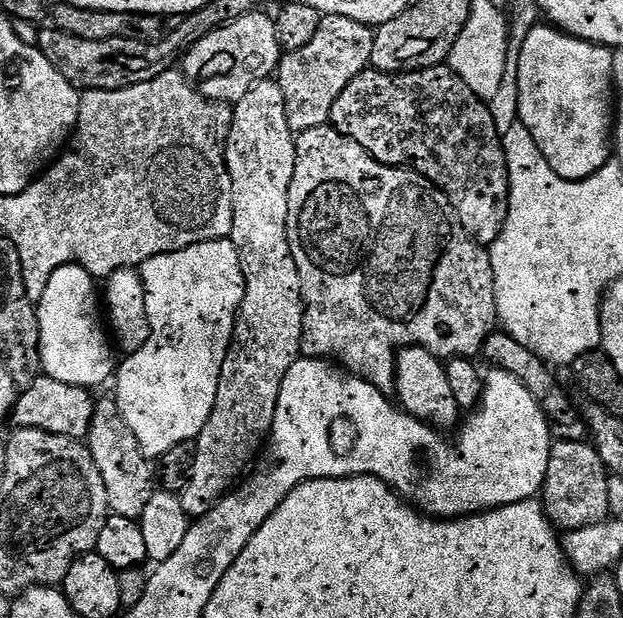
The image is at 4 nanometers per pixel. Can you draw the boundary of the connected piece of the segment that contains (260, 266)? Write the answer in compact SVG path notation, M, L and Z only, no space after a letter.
M277 79L256 82L233 105L234 121L226 143L226 165L232 178L232 226L229 239L234 241L240 254L240 266L244 270L246 289L244 302L240 302L238 316L234 320L234 337L224 358L224 370L220 374L220 390L216 390L216 406L204 422L198 439L193 441L194 461L181 490L182 505L186 515L197 518L214 508L247 475L250 459L263 451L270 427L276 418L276 402L284 386L288 370L302 356L302 323L304 302L300 290L300 270L292 258L286 227L288 226L288 190L292 174L296 170L296 133L288 126L285 117L284 93Z

